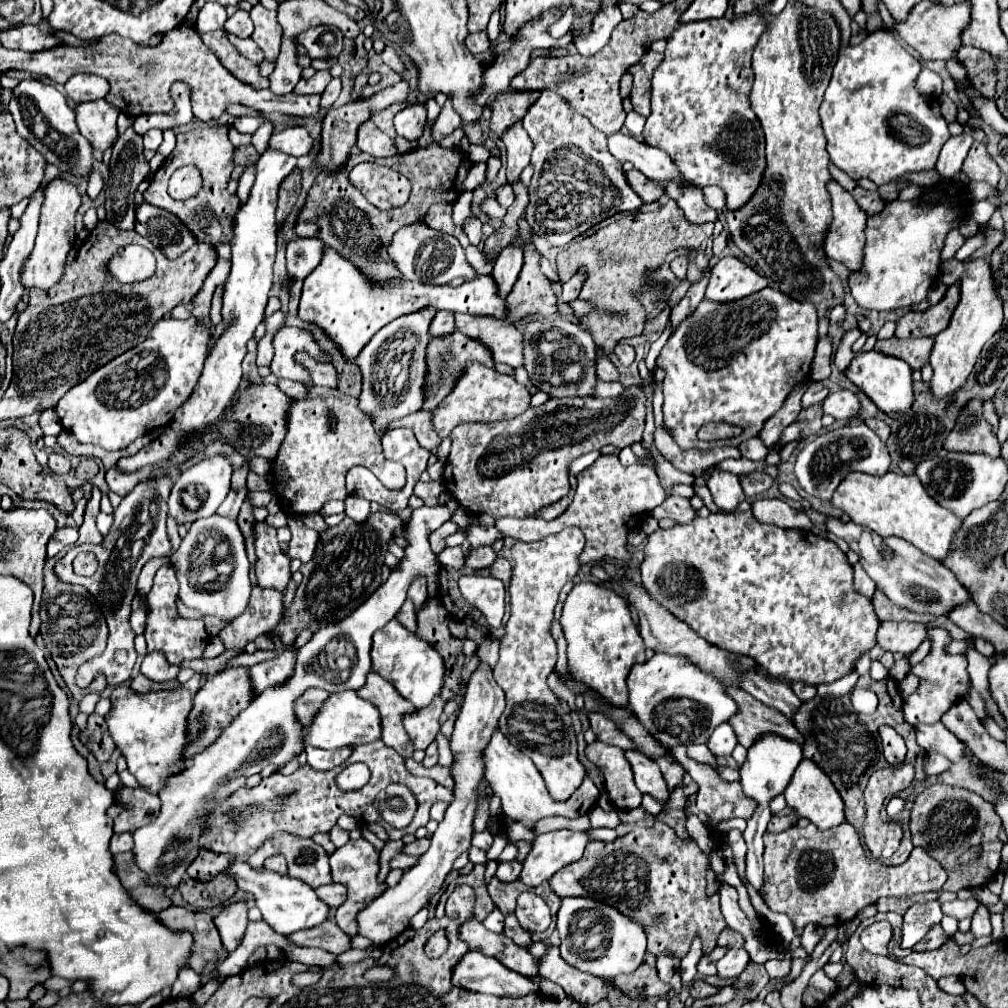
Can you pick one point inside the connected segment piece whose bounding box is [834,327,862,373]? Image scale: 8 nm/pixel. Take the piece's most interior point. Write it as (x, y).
(844, 355)

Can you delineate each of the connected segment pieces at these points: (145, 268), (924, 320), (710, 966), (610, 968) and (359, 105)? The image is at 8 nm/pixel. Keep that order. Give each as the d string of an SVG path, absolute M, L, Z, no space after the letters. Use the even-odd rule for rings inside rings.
M128 245L110 261L110 273L118 277L122 283L136 283L152 277L156 269L156 259L154 255L142 247L142 245Z
M952 285L946 297L928 311L924 313L908 311L904 317L896 321L896 337L936 337L942 329L946 329L956 309L958 297L960 297L960 287Z
M714 949L710 955L706 955L706 957L702 957L700 959L700 963L698 963L698 973L702 975L702 977L708 977L708 975L716 975L716 963L718 963L718 959L726 953L728 949Z
M578 897L562 899L560 911L558 911L558 933L560 933L560 939L562 939L560 957L568 965L572 965L576 969L582 969L586 973L598 975L598 977L614 979L616 975L636 971L644 963L646 933L644 933L642 925L638 925L636 921L630 921L628 917L622 917L622 913L618 913L614 907L604 905L604 903L602 905L598 903L598 913L602 913L602 917L606 917L606 921L610 921L610 945L606 945L606 953L602 957L598 957L598 961L586 961L586 957L578 957L578 953L574 953L574 949L570 949L570 925L574 925L574 913L578 913ZM566 905L570 905L570 913L566 913Z
M400 81L392 87L386 87L384 91L372 95L370 99L362 99L362 101L356 101L356 103L348 103L348 105L342 105L342 107L332 107L324 119L324 127L322 127L322 149L318 153L318 165L320 169L338 169L338 165L344 165L346 163L346 157L350 155L350 147L356 143L356 131L358 127L370 119L370 115L374 111L380 111L388 105L392 105L394 101L406 101L408 97L408 83L406 81Z

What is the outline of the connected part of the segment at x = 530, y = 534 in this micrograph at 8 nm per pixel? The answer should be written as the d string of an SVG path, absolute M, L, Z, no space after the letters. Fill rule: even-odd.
M600 455L588 469L578 475L578 489L570 507L556 519L546 521L538 517L502 517L496 521L496 527L502 529L508 537L518 541L540 541L550 533L558 533L564 527L580 527L586 535L586 549L580 557L582 563L600 561L604 557L630 561L630 553L626 549L628 533L640 525L638 519L650 513L665 500L664 490L661 488L658 476L651 468L640 464L622 467L616 455Z

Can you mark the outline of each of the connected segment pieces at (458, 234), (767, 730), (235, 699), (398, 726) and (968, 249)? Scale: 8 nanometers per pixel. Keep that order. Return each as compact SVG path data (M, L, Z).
M436 203L428 209L424 223L432 229L438 229L442 233L450 233L454 235L462 247L468 247L468 237L464 233L464 229L458 229L458 225L454 225L452 221L452 205L450 203Z
M730 687L728 693L738 701L738 713L730 719L732 729L738 733L740 745L746 749L762 735L780 735L798 745L804 745L802 733L794 727L794 723L784 717L780 711L764 705L762 701L754 699L750 693L742 691L740 687Z
M230 667L222 673L218 673L216 677L210 677L202 689L194 695L194 709L190 713L190 721L188 721L188 731L190 731L190 745L186 749L186 759L190 761L194 753L198 753L198 749L212 745L218 735L222 733L222 729L226 725L230 725L230 721L234 721L234 717L246 709L246 705L250 705L250 701L254 699L254 689L250 683L250 675L248 675L248 667Z
M370 671L370 677L366 685L358 691L358 697L370 701L372 705L378 707L382 715L382 741L396 749L402 757L412 757L414 755L414 745L402 725L402 719L408 713L414 713L416 707L406 701L390 681L382 679L378 673Z
M978 232L973 237L965 240L963 246L957 251L954 258L958 261L962 261L962 258L970 256L974 251L980 248L984 243L984 233Z

